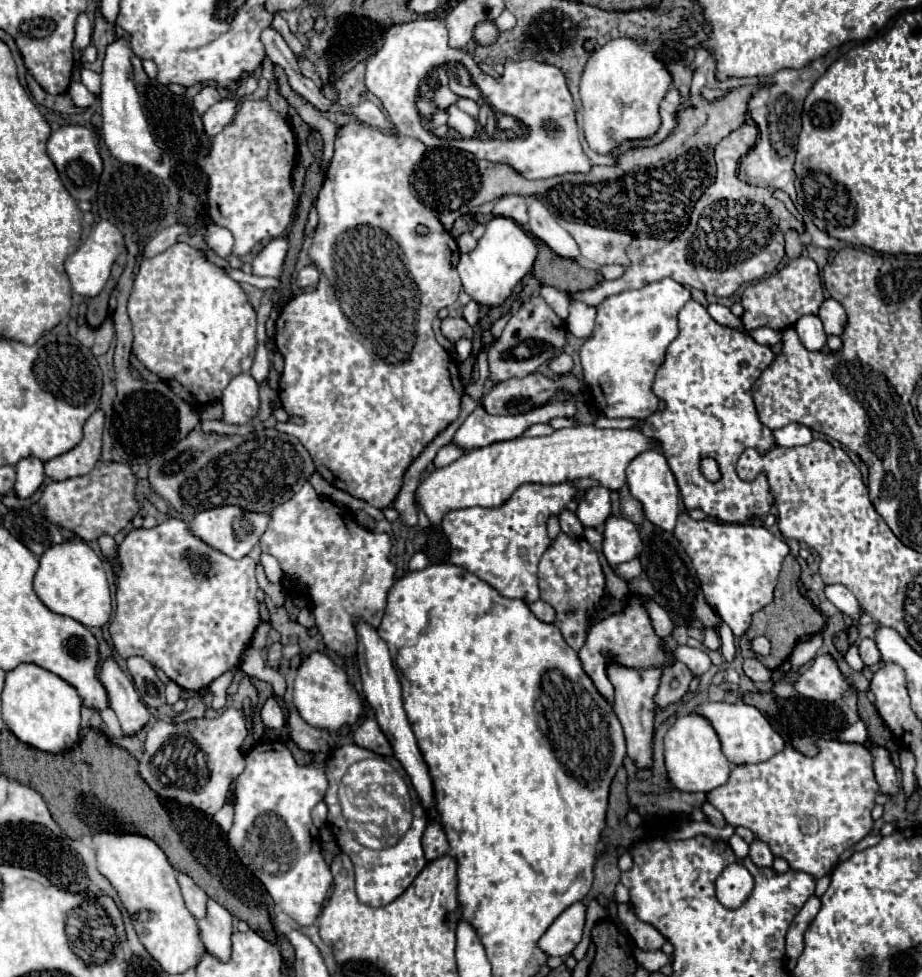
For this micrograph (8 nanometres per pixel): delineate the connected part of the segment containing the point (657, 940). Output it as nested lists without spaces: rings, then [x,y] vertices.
[[[618,905],[618,919],[622,921],[622,925],[628,929],[628,933],[632,935],[636,947],[644,949],[644,951],[658,951],[664,945],[664,935],[654,929],[652,925],[640,921],[634,911],[630,909],[630,905]]]

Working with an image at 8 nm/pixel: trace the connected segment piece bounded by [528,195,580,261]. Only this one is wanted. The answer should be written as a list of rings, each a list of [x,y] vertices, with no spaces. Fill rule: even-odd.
[[[530,195],[528,199],[530,199],[530,207],[528,207],[530,233],[534,237],[538,237],[540,241],[544,241],[556,255],[578,261],[580,259],[580,251],[578,251],[576,241],[570,237],[570,233],[564,231],[554,221],[554,217],[548,211],[548,207],[540,201],[538,195]]]

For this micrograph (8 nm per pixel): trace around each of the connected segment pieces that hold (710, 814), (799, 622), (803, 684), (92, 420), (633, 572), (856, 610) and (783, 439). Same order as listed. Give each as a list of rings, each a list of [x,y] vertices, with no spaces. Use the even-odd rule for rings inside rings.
[[[708,801],[702,803],[702,813],[706,815],[706,819],[708,819],[712,825],[716,825],[716,827],[724,827],[724,825],[726,825],[724,815],[722,815],[716,807],[712,807]]]
[[[786,555],[784,563],[782,563],[782,573],[778,577],[778,585],[774,589],[774,601],[760,609],[756,615],[754,615],[754,621],[752,621],[752,627],[748,631],[750,637],[756,637],[756,635],[764,635],[770,639],[772,643],[772,651],[766,659],[760,659],[768,669],[776,669],[784,663],[784,659],[792,653],[794,645],[798,643],[798,639],[810,635],[810,633],[818,633],[822,631],[824,627],[824,617],[818,609],[814,609],[814,605],[800,595],[798,591],[798,581],[800,581],[800,565],[796,561],[794,555]]]
[[[830,653],[816,657],[808,667],[798,671],[798,679],[792,685],[800,695],[804,695],[808,699],[816,699],[816,701],[838,701],[852,689],[850,683],[846,681],[846,677],[842,675],[836,659]]]
[[[96,409],[84,423],[82,441],[74,449],[66,451],[64,455],[58,455],[44,463],[46,475],[52,477],[54,481],[62,481],[62,479],[90,473],[96,461],[100,459],[102,431],[104,431],[104,411]]]
[[[636,557],[634,561],[622,563],[620,567],[614,567],[614,571],[616,571],[616,575],[618,575],[618,577],[622,577],[624,581],[634,579],[634,577],[638,577],[638,575],[640,575],[640,571],[642,571],[642,567],[640,567],[640,559]]]
[[[828,585],[826,587],[826,597],[840,609],[840,613],[844,613],[852,619],[852,627],[858,623],[860,611],[862,611],[860,603],[844,585]]]
[[[790,423],[782,429],[772,431],[772,435],[776,445],[780,447],[798,447],[798,445],[808,445],[812,441],[812,431],[800,423]]]

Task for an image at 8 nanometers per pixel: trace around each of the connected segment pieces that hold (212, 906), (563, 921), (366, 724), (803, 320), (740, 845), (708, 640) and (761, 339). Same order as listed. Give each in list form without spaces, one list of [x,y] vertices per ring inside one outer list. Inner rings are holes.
[[[208,899],[208,913],[198,921],[200,937],[206,949],[220,961],[230,959],[230,935],[232,935],[232,915],[224,905]]]
[[[582,903],[570,905],[554,919],[548,931],[540,937],[538,947],[546,955],[556,955],[556,957],[566,957],[568,953],[572,953],[582,937],[584,915],[586,915],[586,907]]]
[[[364,719],[352,737],[354,737],[354,743],[364,749],[370,749],[382,757],[392,755],[392,747],[390,747],[386,735],[380,731],[376,719]]]
[[[802,315],[796,323],[794,329],[800,335],[800,341],[804,343],[806,349],[810,351],[820,351],[826,345],[826,333],[820,323],[818,315]]]
[[[732,835],[728,843],[730,843],[730,847],[732,847],[732,851],[736,853],[736,857],[738,857],[738,859],[748,857],[748,849],[750,849],[750,847],[748,847],[748,843],[744,843],[738,835]]]
[[[706,627],[704,629],[704,645],[708,649],[720,649],[720,635],[714,627]]]
[[[760,327],[760,329],[754,329],[754,331],[748,331],[748,335],[752,335],[758,343],[772,347],[772,345],[780,343],[782,331],[774,331],[774,329],[770,329],[770,327]]]

